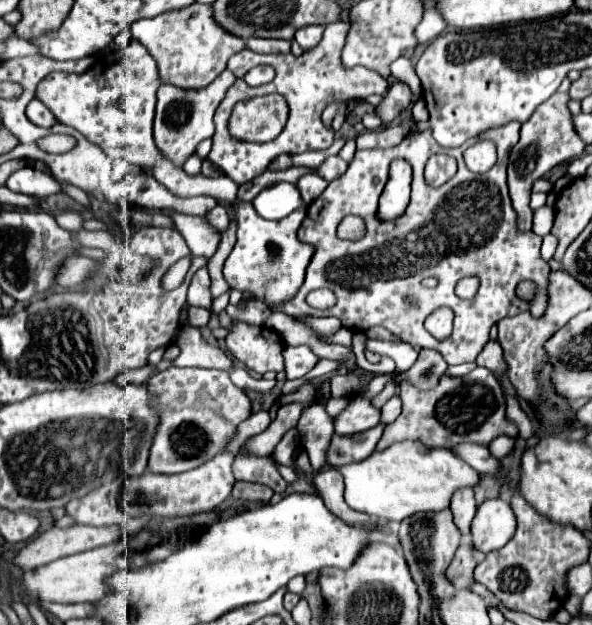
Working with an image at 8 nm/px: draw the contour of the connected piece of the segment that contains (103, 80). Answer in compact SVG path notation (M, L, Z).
M132 39L126 47L122 59L111 64L105 71L92 71L92 67L82 73L50 73L36 87L36 99L40 99L56 117L58 123L70 125L80 131L88 141L96 143L110 159L126 159L130 165L148 169L156 181L160 181L168 191L178 197L210 195L222 203L232 203L238 193L238 185L226 175L206 177L202 173L188 175L182 167L174 167L158 151L152 139L152 119L156 105L156 91L160 87L160 77L152 55Z

